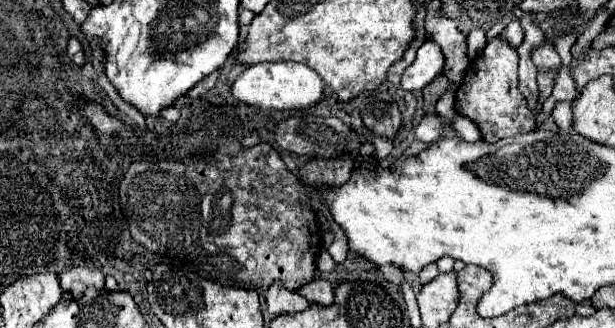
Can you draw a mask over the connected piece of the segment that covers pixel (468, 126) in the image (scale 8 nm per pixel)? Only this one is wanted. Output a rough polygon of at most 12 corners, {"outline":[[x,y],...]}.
{"outline":[[465,117],[453,119],[451,125],[459,137],[475,143],[481,139],[477,125]]}

